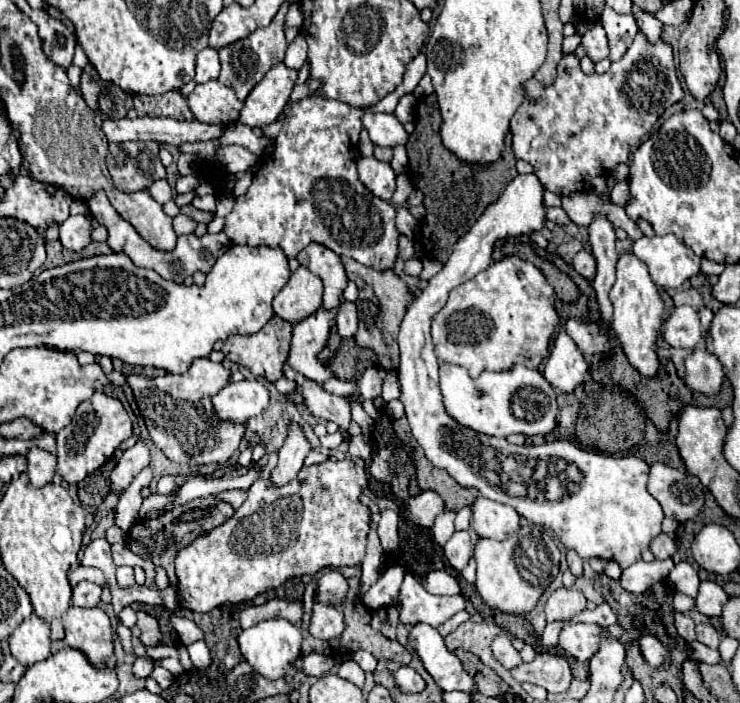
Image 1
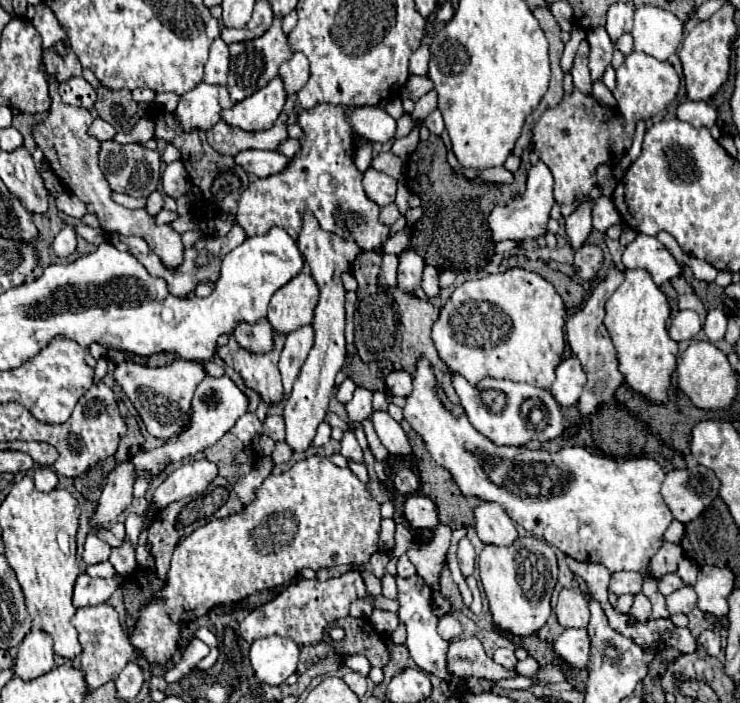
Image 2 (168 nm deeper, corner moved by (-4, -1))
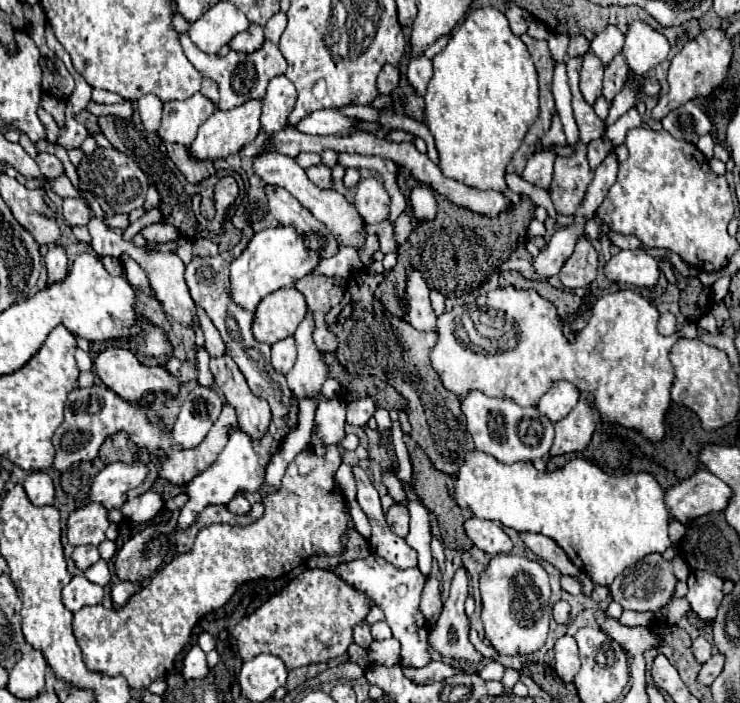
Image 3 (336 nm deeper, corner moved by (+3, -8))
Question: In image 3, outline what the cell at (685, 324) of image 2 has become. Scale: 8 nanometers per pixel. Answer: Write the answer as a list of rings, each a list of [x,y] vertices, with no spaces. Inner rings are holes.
[[[662,313],[658,321],[660,335],[674,335],[676,333],[676,317],[672,313]]]

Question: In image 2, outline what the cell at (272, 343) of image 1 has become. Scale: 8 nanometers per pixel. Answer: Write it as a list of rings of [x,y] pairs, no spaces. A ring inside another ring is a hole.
[[[275,332],[275,346],[267,354],[251,354],[251,350],[245,350],[237,344],[235,336],[229,338],[225,346],[217,350],[217,354],[223,358],[227,366],[233,366],[245,380],[249,388],[261,394],[265,402],[279,402],[283,398],[283,386],[281,386],[281,374],[277,368],[279,354],[283,350],[285,334]]]

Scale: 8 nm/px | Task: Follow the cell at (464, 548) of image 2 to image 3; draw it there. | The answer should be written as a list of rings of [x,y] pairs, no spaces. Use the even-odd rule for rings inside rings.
[[[458,569],[452,579],[450,595],[444,603],[444,611],[440,613],[436,625],[428,631],[428,645],[442,657],[478,665],[484,661],[484,655],[476,651],[476,647],[468,639],[470,625],[464,613],[466,597],[468,597],[468,577],[464,569]]]

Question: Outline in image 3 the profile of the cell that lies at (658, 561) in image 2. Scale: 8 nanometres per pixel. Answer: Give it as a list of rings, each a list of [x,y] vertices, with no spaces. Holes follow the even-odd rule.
[[[650,553],[648,557],[640,559],[636,565],[630,565],[628,569],[624,569],[624,573],[620,573],[612,581],[610,593],[612,593],[612,599],[616,603],[620,603],[624,609],[632,609],[632,611],[640,611],[640,613],[646,613],[646,611],[658,613],[664,605],[670,603],[676,581],[678,579],[672,573],[672,563],[666,561],[660,553]]]

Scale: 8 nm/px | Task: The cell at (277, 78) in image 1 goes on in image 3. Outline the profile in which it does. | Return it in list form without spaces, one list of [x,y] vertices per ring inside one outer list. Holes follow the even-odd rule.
[[[258,99],[246,101],[244,105],[228,111],[216,109],[216,113],[212,113],[212,117],[208,117],[208,121],[200,125],[196,141],[192,141],[192,145],[188,147],[190,157],[198,161],[216,161],[216,159],[226,159],[232,153],[238,153],[244,145],[252,143],[260,133],[260,111],[262,111],[262,101]]]

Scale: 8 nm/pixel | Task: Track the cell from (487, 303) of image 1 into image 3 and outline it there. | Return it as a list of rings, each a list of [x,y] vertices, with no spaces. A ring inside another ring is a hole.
[[[498,287],[480,295],[476,303],[468,307],[454,307],[438,317],[438,343],[432,349],[430,359],[432,367],[440,373],[444,387],[458,399],[464,399],[470,391],[482,391],[488,397],[508,397],[522,407],[534,407],[554,381],[564,379],[576,385],[578,391],[592,393],[592,407],[600,413],[600,421],[636,429],[648,441],[660,443],[664,437],[664,415],[670,407],[670,387],[674,381],[674,369],[668,353],[678,338],[696,338],[697,327],[695,323],[686,321],[677,337],[662,337],[656,331],[658,317],[658,309],[640,293],[632,289],[616,291],[602,295],[592,307],[588,325],[568,339],[562,331],[556,307],[550,301],[532,289],[518,291],[514,287]],[[466,311],[474,329],[466,329]]]

